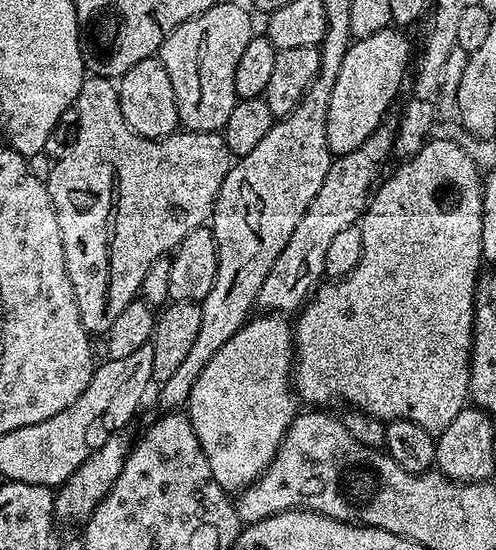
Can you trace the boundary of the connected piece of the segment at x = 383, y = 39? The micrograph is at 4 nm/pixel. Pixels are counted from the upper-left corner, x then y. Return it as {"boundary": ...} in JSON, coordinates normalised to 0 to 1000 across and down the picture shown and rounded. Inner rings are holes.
{"boundary":[[[784,47],[744,69],[716,73],[700,87],[696,113],[679,135],[679,156],[663,178],[659,209],[659,256],[663,273],[677,285],[720,273],[760,236],[760,229],[782,216],[780,202],[804,175],[804,158],[821,138],[821,122],[831,122],[829,80],[796,47]]]}

